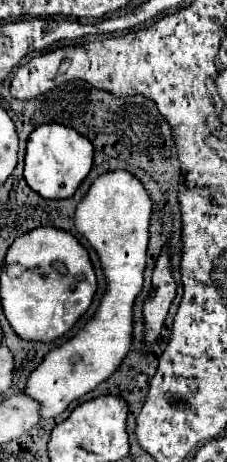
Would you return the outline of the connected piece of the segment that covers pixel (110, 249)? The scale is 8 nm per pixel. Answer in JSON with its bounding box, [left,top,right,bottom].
[25,171,151,419]

